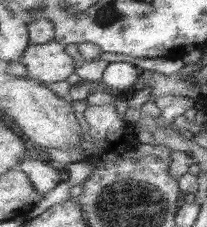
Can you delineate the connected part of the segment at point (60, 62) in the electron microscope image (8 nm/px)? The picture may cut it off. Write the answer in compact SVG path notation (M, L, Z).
M56 40L43 44L31 44L21 62L28 76L38 81L62 82L76 72L76 60L70 56L67 46Z

